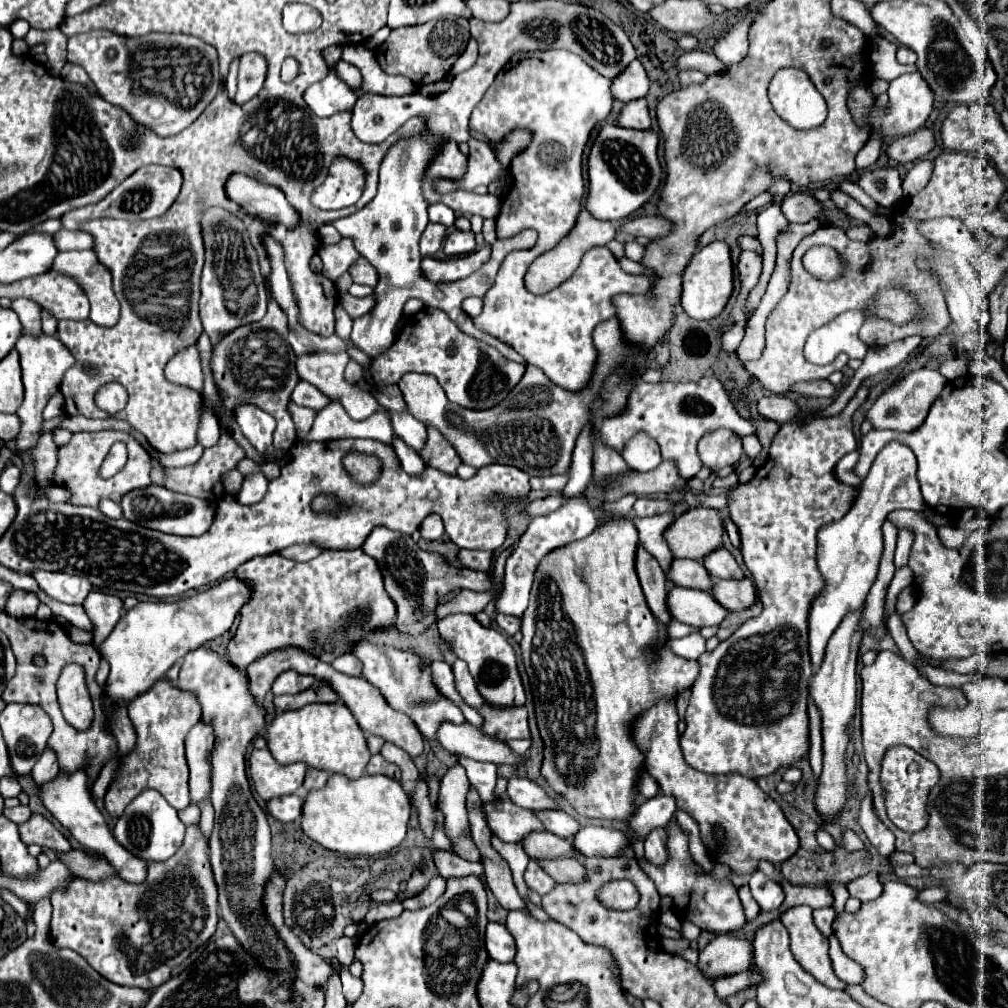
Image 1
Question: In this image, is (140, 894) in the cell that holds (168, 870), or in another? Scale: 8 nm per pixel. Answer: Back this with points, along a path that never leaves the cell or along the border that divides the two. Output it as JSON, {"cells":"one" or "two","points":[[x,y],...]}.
{"cells":"one","points":[[160,890]]}

